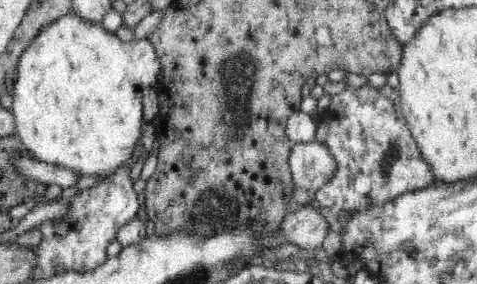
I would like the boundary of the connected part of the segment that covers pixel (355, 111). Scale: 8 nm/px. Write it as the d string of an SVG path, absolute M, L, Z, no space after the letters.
M367 83L360 87L347 87L338 94L331 96L332 102L325 112L318 114L318 121L314 129L314 140L325 142L329 152L336 157L337 173L330 183L316 190L313 195L321 207L342 210L365 210L373 206L382 205L406 192L435 183L433 169L428 165L417 142L413 138L404 114L402 114L399 91L383 85L380 88L369 86Z

